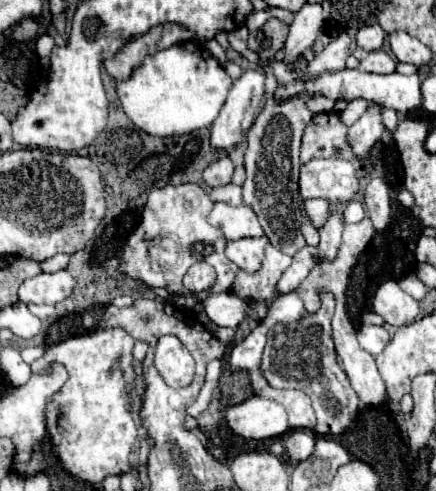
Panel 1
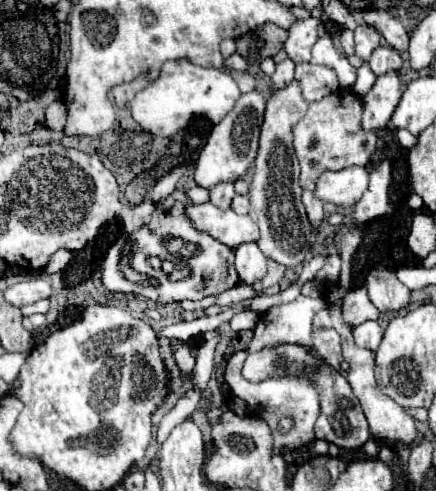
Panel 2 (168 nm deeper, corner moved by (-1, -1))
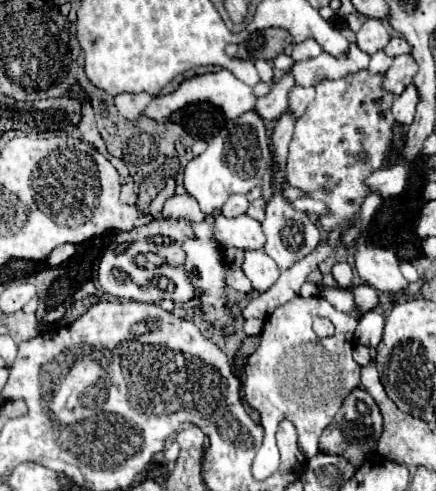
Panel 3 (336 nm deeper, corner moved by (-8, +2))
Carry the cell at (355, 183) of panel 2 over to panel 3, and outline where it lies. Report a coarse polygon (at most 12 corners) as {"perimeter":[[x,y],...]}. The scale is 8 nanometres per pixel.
{"perimeter":[[404,165],[378,169],[366,179],[372,191],[394,197],[408,183]]}

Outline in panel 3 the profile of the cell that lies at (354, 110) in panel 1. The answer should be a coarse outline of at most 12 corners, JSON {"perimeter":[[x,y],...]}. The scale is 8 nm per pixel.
{"perimeter":[[376,51],[368,69],[372,73],[386,73],[392,59],[384,51]]}

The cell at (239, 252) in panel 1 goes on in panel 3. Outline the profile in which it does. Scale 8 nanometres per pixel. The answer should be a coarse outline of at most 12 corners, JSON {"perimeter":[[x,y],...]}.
{"perimeter":[[262,249],[246,251],[244,269],[260,293],[280,277],[278,265]]}

